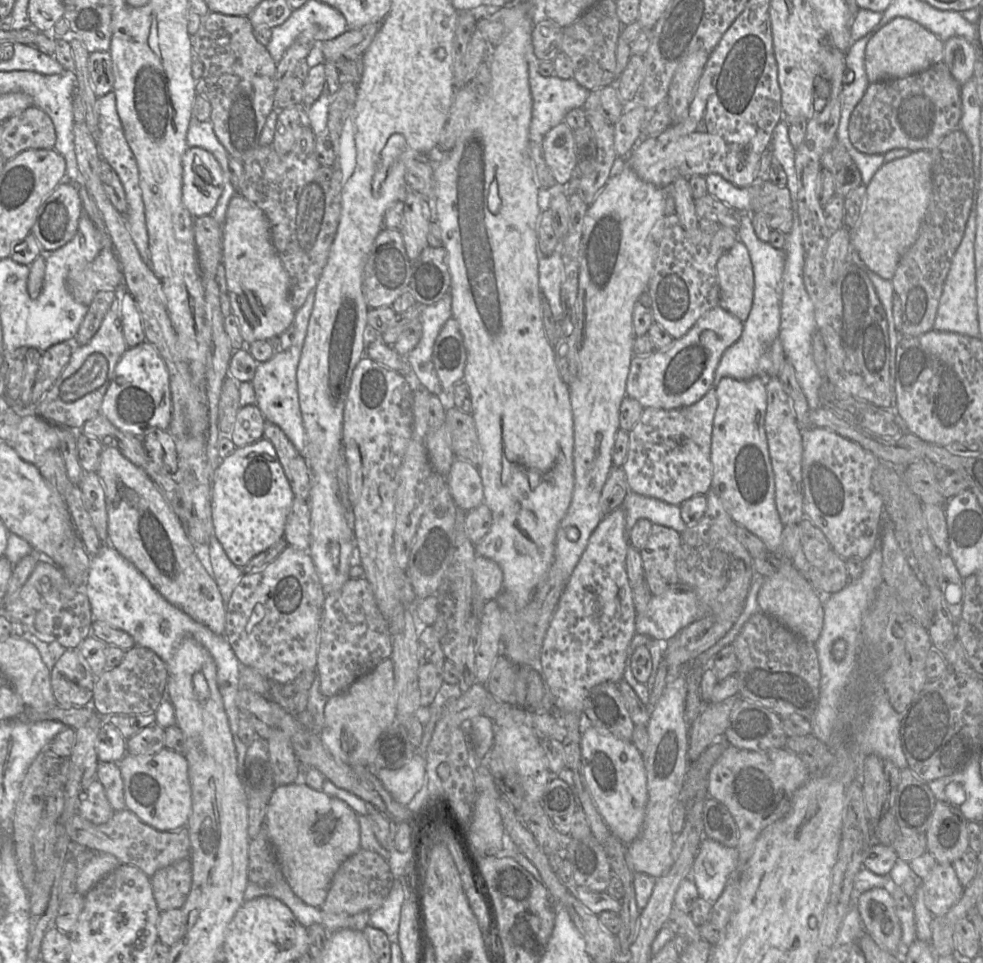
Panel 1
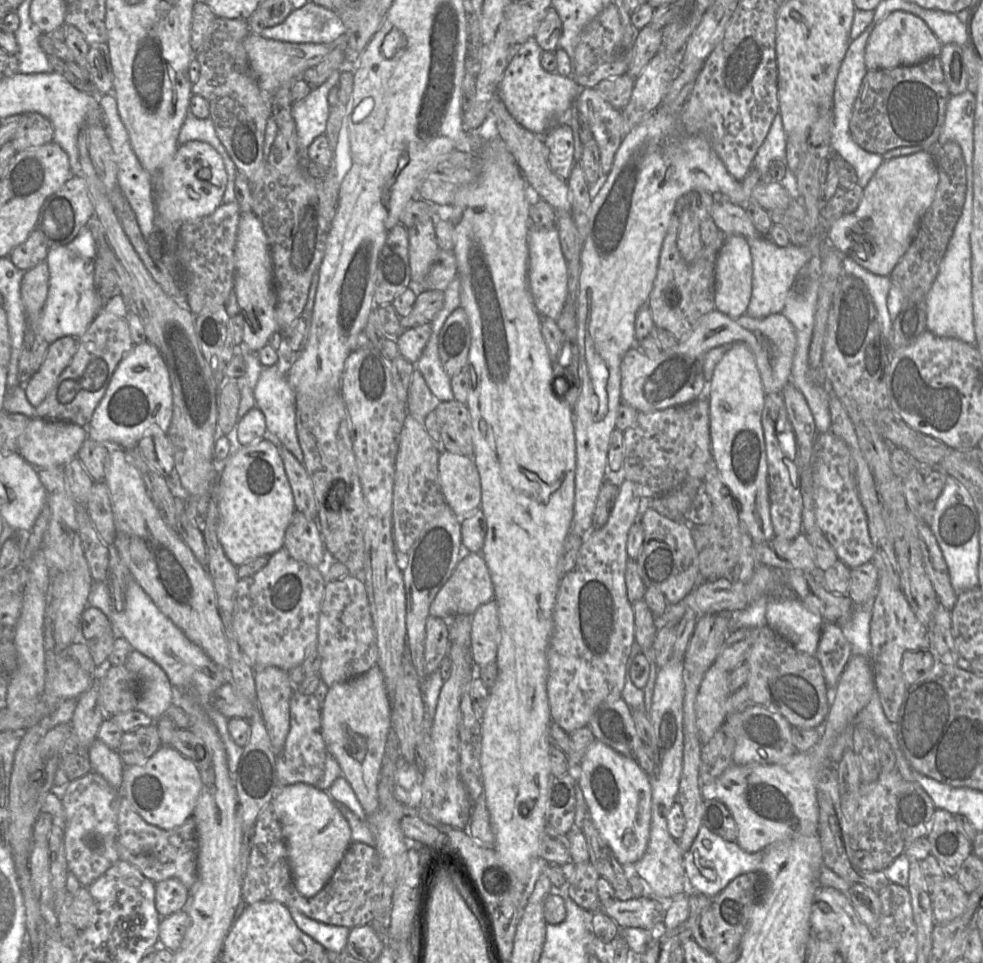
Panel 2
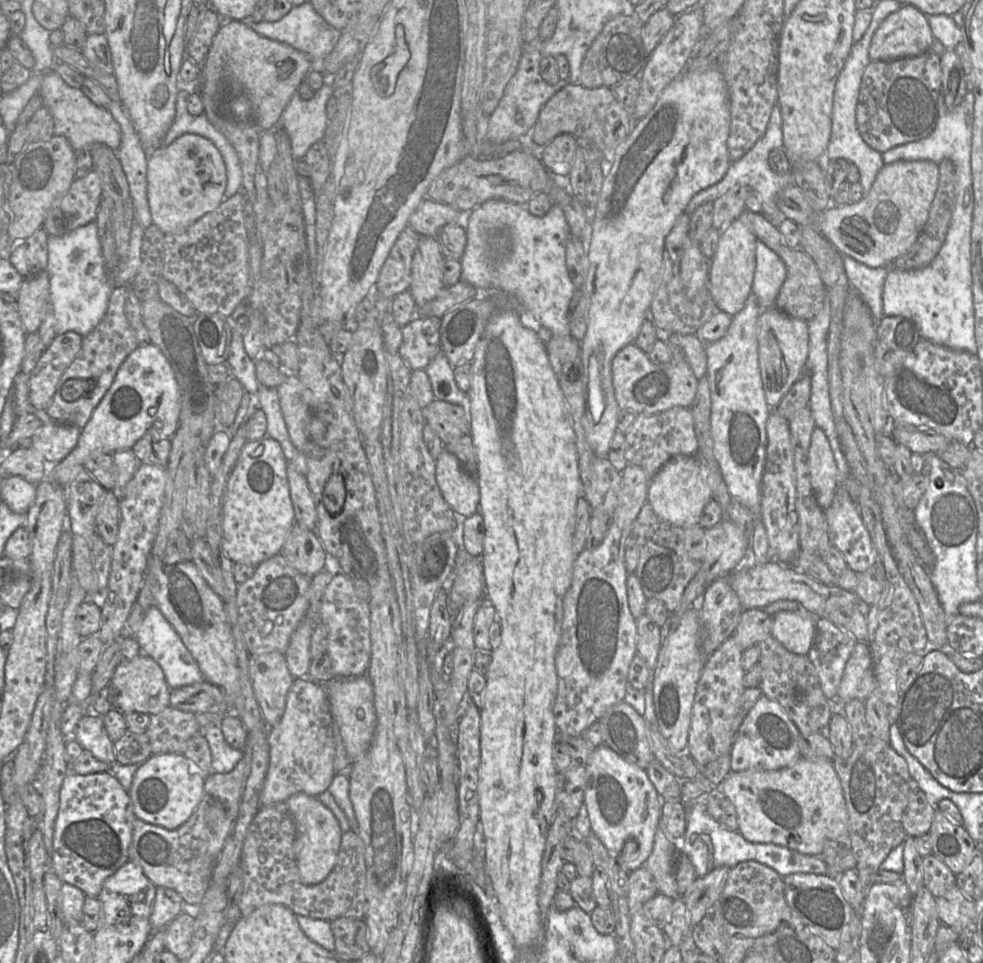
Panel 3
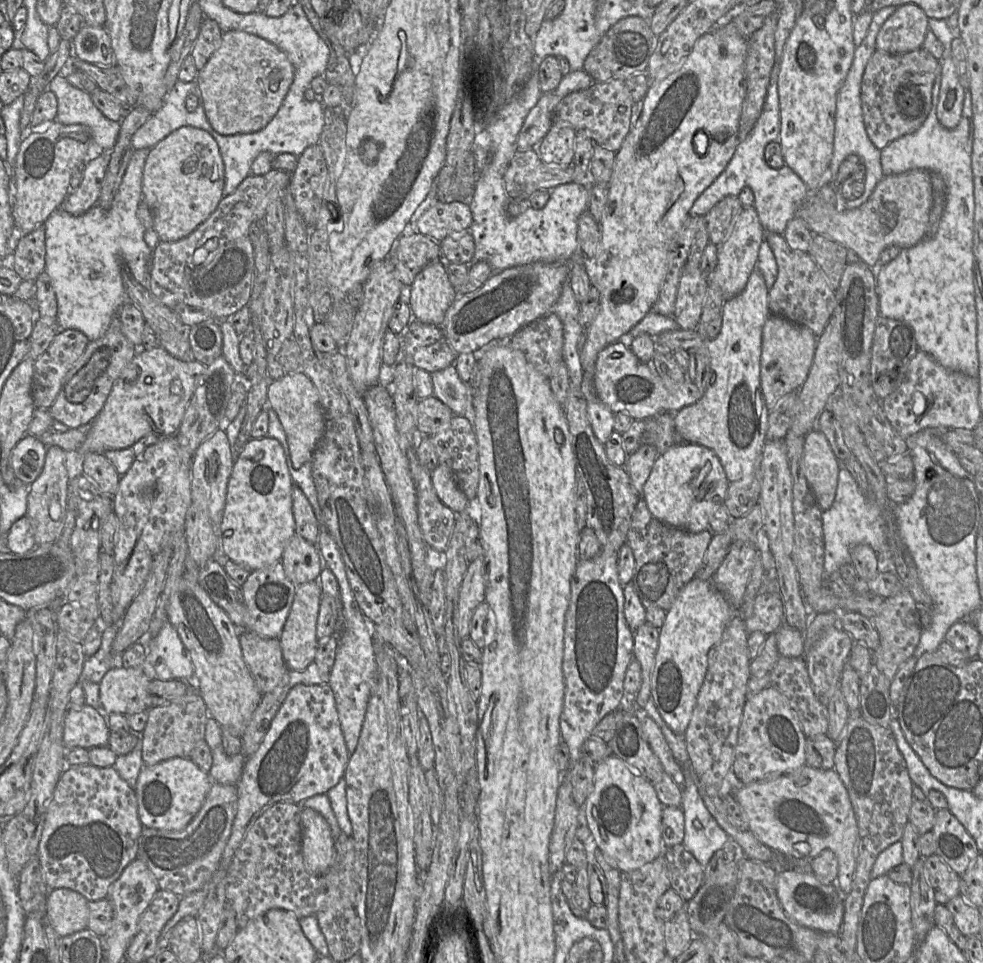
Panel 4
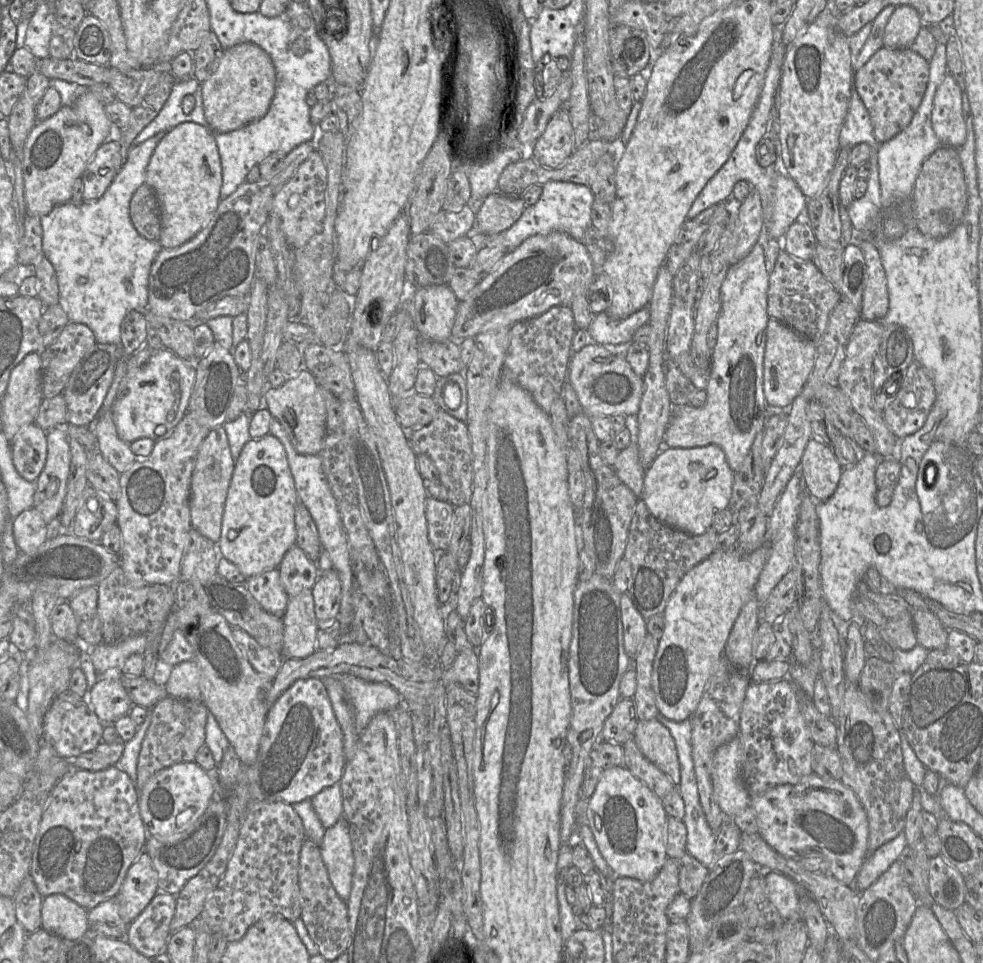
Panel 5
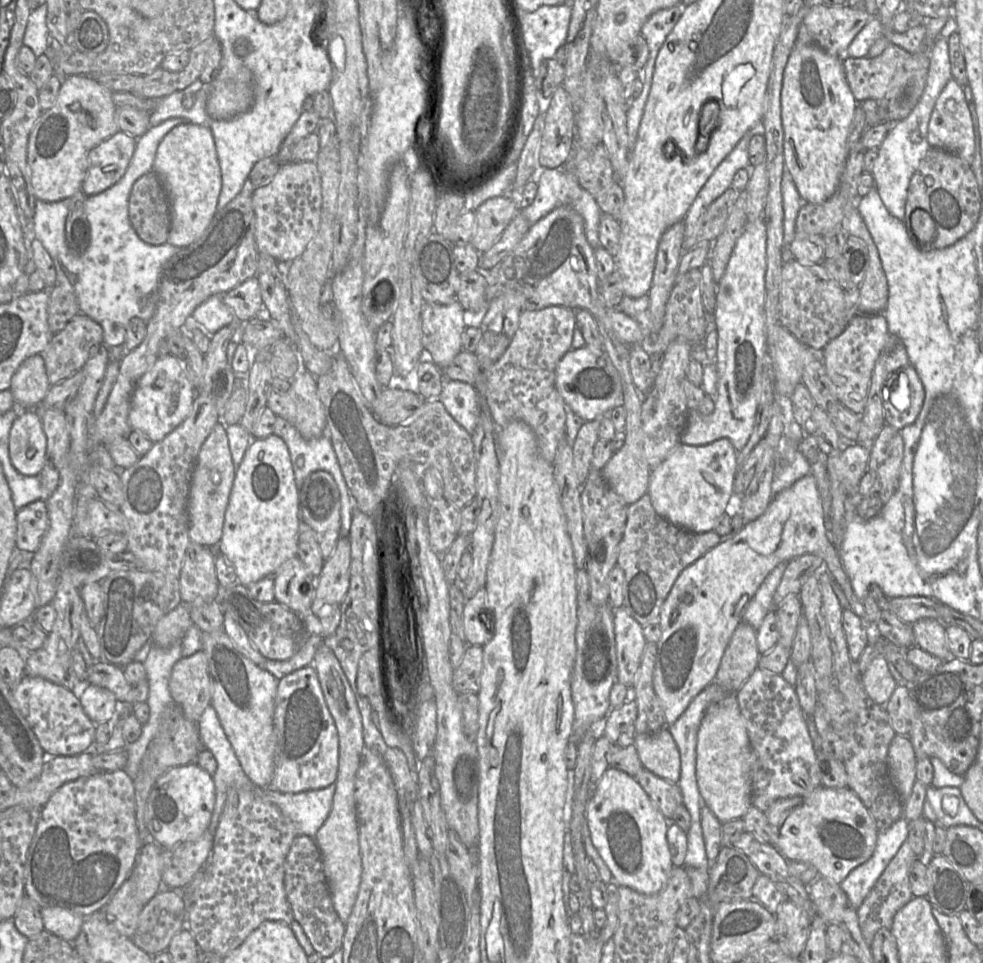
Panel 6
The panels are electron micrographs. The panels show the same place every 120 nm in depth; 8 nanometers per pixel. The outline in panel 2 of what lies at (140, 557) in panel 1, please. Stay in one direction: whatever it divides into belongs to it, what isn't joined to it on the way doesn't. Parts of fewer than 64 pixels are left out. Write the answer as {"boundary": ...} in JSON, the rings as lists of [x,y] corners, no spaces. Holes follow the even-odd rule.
{"boundary":[[[110,447],[104,483],[108,488],[116,531],[111,547],[115,555],[160,612],[190,641],[198,645],[214,663],[227,668],[228,643],[208,571],[162,519],[147,493],[141,474],[128,459],[124,449]]]}

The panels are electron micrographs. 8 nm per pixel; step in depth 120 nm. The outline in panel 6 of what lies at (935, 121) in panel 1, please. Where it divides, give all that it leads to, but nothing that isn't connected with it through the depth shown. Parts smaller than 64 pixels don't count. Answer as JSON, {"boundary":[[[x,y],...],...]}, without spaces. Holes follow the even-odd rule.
{"boundary":[[[889,44],[875,58],[844,58],[843,68],[849,88],[860,103],[865,100],[881,101],[887,92],[899,85],[905,62],[912,54]]]}

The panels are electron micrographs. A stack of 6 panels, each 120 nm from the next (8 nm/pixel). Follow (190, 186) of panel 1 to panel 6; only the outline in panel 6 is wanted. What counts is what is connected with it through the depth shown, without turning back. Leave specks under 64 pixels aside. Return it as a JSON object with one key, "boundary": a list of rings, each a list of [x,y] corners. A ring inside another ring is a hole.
{"boundary":[[[185,122],[173,127],[158,146],[153,171],[170,202],[171,229],[167,242],[185,248],[195,242],[211,223],[222,187],[215,141],[208,125]]]}

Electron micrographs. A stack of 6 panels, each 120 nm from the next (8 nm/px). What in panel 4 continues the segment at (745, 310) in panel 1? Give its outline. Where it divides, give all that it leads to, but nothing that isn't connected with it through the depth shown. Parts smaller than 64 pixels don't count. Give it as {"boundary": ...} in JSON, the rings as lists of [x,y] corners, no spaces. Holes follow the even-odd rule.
{"boundary":[[[743,207],[728,236],[718,247],[718,263],[713,271],[713,281],[719,285],[724,302],[744,290],[750,274],[757,268],[758,253],[765,236],[766,231],[760,223],[755,208]]]}

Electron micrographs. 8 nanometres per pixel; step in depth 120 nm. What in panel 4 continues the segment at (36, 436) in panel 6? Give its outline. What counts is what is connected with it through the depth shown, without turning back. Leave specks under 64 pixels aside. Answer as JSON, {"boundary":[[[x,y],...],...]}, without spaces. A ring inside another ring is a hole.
{"boundary":[[[26,434],[11,453],[14,475],[25,484],[31,485],[41,474],[47,447],[37,437]]]}

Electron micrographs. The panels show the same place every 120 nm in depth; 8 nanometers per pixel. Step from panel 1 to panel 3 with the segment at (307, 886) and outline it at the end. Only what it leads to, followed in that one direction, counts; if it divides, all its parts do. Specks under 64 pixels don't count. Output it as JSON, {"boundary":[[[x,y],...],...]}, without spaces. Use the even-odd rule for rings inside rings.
{"boundary":[[[296,793],[285,802],[296,823],[294,857],[301,881],[306,885],[318,884],[330,874],[336,864],[343,834],[339,822],[317,797]]]}

